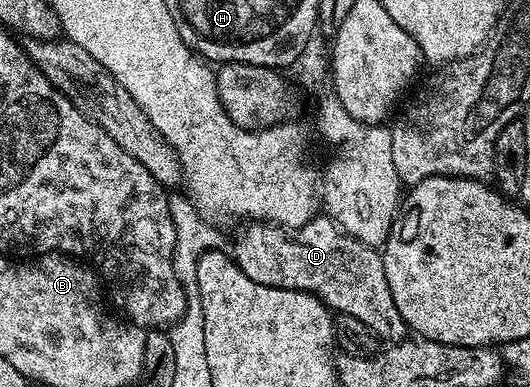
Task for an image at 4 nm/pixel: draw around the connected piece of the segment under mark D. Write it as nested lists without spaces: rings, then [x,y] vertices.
[[[324,215],[310,216],[309,221],[298,229],[286,229],[284,225],[272,223],[246,225],[249,226],[233,241],[231,256],[247,279],[255,279],[255,283],[263,283],[263,287],[279,287],[315,295],[330,310],[359,319],[359,323],[372,331],[378,342],[400,343],[406,340],[407,326],[399,315],[399,307],[395,307],[395,299],[387,283],[384,256],[374,246],[344,233],[333,220]]]

